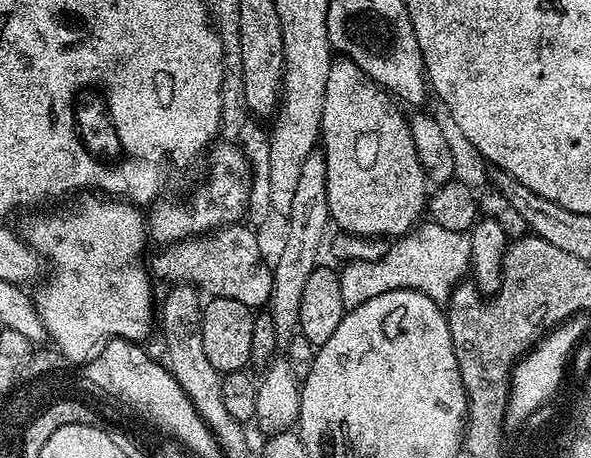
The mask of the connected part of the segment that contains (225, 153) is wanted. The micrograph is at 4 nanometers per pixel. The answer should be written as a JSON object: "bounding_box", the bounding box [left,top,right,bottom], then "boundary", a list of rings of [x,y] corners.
{"bounding_box":[149,139,251,247],"boundary":[[[219,139],[212,144],[209,150],[209,158],[211,157],[211,163],[209,165],[209,171],[207,173],[207,182],[204,183],[203,186],[200,187],[199,190],[196,191],[195,194],[192,195],[188,201],[162,201],[158,200],[151,208],[151,217],[149,213],[149,237],[152,242],[156,241],[156,246],[162,247],[165,245],[171,245],[174,241],[183,241],[187,237],[197,237],[204,233],[214,233],[217,229],[224,229],[226,225],[234,225],[236,223],[242,222],[244,220],[243,213],[246,214],[248,212],[248,205],[250,203],[250,191],[251,191],[251,167],[250,163],[247,161],[247,155],[243,153],[240,146],[236,145],[234,141],[230,139]]]}

